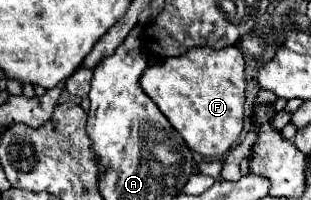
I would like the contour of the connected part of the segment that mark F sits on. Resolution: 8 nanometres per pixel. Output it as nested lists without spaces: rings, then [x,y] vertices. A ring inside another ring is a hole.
[[[193,47],[179,57],[163,59],[145,69],[141,75],[143,91],[157,103],[169,123],[181,133],[187,147],[205,157],[223,157],[243,131],[243,103],[245,103],[245,59],[237,47],[213,49]]]

